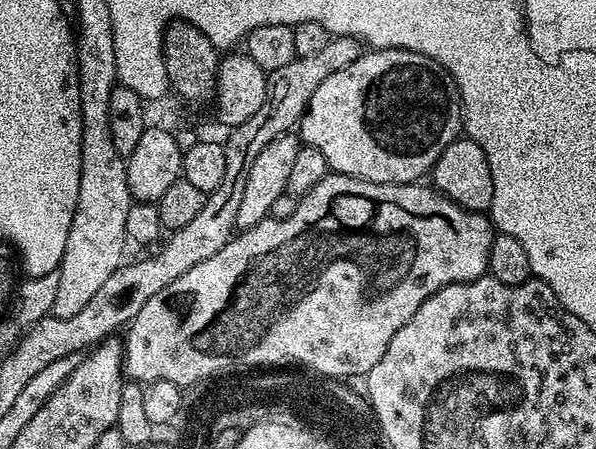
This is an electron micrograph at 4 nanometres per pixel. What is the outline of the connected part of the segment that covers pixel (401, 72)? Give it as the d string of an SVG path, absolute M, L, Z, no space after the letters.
M405 48L365 51L350 66L330 74L330 78L322 78L322 86L314 90L298 125L299 139L316 148L331 171L379 184L423 181L438 162L442 150L457 140L461 132L462 113L456 83L439 64Z

